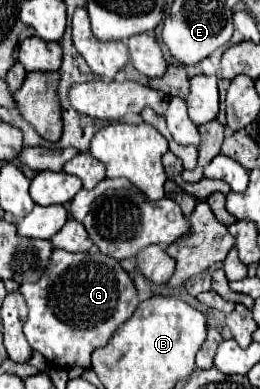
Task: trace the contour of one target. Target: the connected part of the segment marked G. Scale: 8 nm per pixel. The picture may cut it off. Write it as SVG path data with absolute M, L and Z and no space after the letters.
M54 250L46 274L42 274L36 284L22 284L20 292L30 310L24 324L28 344L50 364L60 368L90 368L92 352L106 346L140 304L128 272L124 272L118 260L100 252L72 254Z

